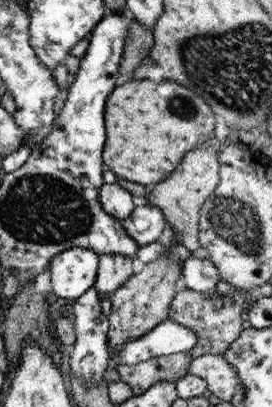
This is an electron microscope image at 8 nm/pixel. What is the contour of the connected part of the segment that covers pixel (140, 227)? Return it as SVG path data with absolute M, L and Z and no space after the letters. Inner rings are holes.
M138 202L138 206L128 219L121 221L128 236L139 245L147 245L159 240L162 232L168 227L167 220L160 208Z

